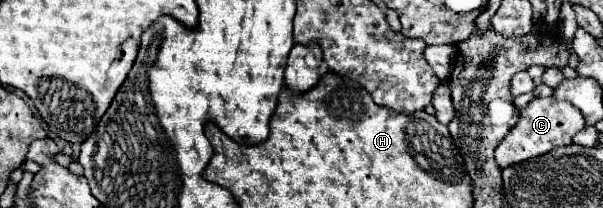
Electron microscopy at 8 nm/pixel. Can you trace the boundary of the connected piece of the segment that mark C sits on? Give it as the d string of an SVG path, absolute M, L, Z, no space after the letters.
M554 96L550 98L534 98L526 108L520 110L520 118L516 126L504 136L504 140L494 150L494 158L500 168L510 164L518 164L540 154L546 154L558 146L570 146L572 138L586 126L582 112L568 102L558 102Z

